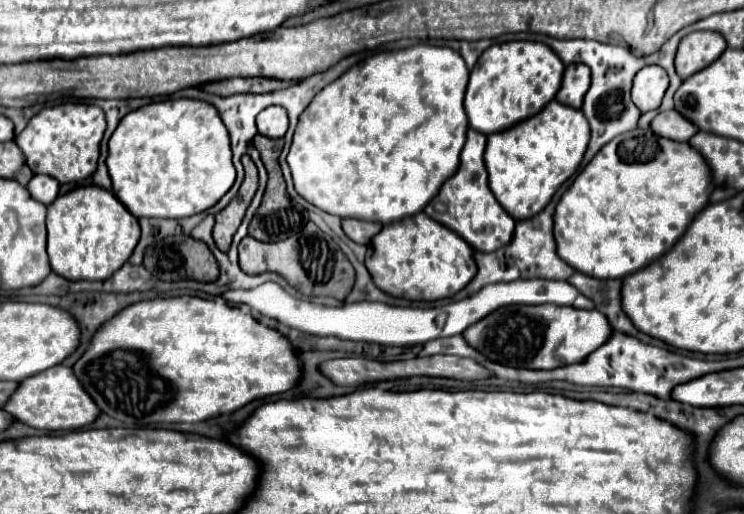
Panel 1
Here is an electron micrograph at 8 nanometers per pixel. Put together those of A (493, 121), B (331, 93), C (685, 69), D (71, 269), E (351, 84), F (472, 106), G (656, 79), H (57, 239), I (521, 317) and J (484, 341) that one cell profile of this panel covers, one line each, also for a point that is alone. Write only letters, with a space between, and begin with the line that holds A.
A F
B E
C
D H
G
I J

